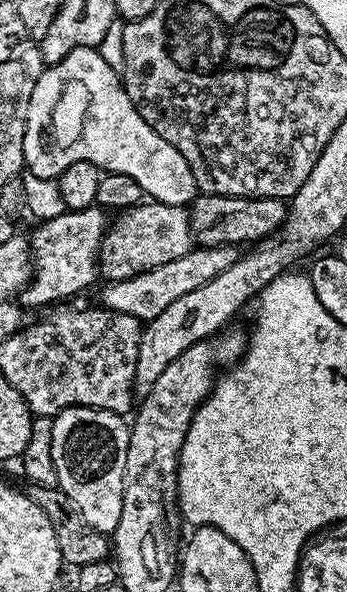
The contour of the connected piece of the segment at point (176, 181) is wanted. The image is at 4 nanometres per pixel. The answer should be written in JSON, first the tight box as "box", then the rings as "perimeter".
{"box":[23,47,199,207],"perimeter":[[[96,47],[71,49],[63,61],[48,64],[39,81],[35,81],[35,93],[31,93],[31,105],[27,109],[23,157],[28,174],[44,179],[56,179],[67,165],[75,165],[75,161],[93,163],[102,172],[127,173],[127,177],[139,181],[142,192],[150,200],[176,207],[185,207],[199,194],[191,165],[187,165],[183,153],[163,141],[163,137],[139,117],[139,109],[135,109],[131,97],[127,97],[119,72],[103,61]]]}

